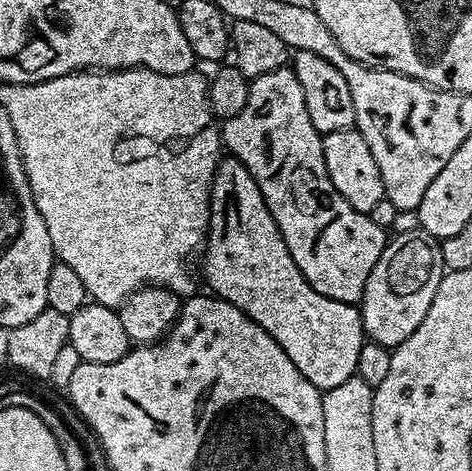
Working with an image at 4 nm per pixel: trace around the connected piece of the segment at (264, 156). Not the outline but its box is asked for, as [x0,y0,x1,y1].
[225,76,388,307]

